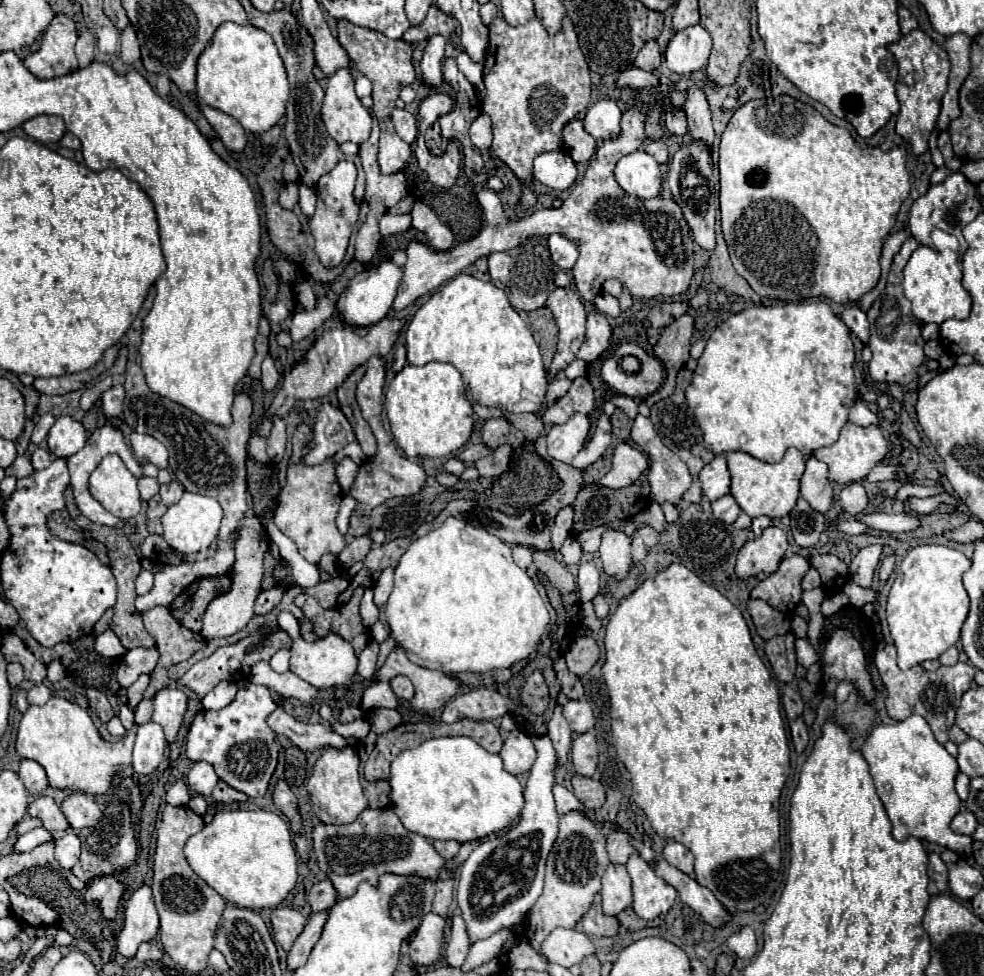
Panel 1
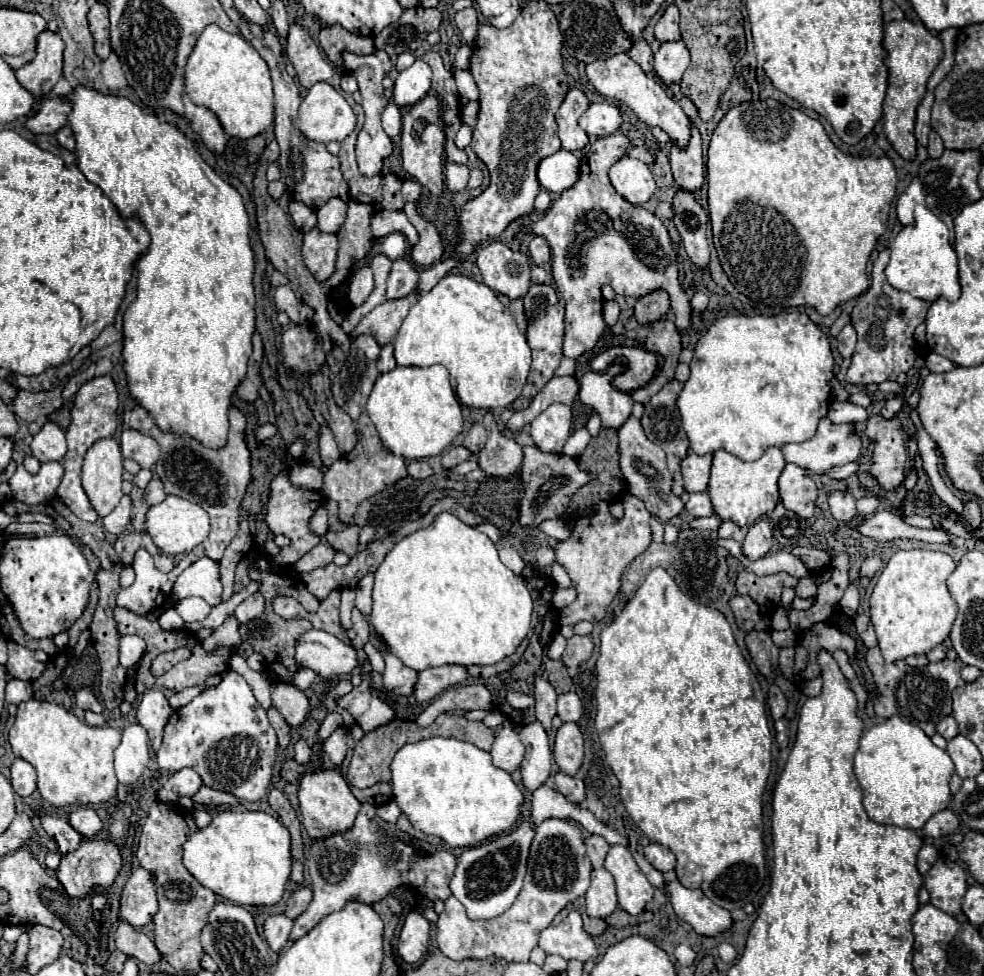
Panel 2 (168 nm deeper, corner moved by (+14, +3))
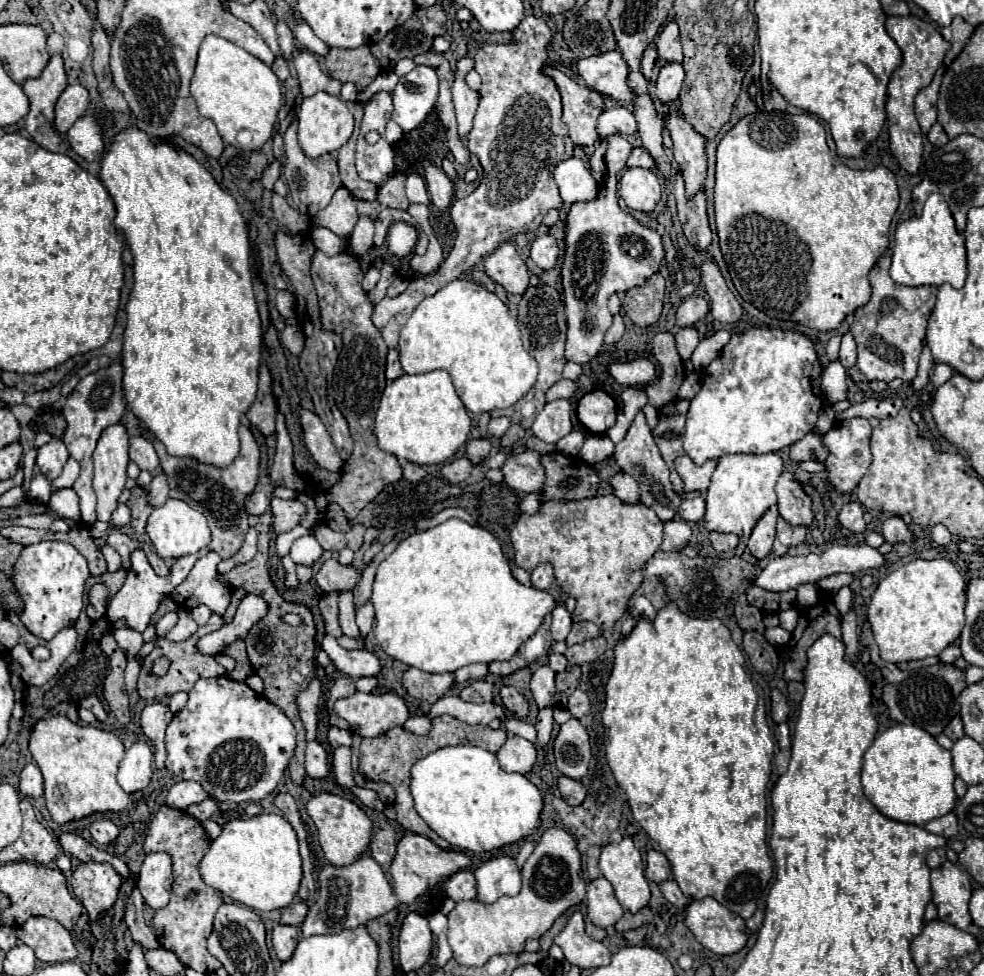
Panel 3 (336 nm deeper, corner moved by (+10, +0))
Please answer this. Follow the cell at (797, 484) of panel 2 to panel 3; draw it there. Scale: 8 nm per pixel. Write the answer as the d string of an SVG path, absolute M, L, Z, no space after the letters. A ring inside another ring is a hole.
M783 472L777 480L777 508L785 522L791 526L809 526L813 522L811 500L791 472Z

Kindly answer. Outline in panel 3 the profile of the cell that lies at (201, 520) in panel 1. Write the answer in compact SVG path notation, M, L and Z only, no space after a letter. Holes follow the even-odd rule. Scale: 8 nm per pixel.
M167 500L163 506L157 506L147 520L147 534L155 546L155 552L163 560L175 560L185 554L199 552L201 548L205 548L211 542L207 518L201 512L193 510L183 500Z

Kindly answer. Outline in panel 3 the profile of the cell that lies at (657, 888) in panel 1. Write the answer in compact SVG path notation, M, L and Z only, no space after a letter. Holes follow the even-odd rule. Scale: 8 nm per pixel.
M623 838L617 844L607 844L601 848L599 868L603 876L611 882L615 898L627 912L639 912L647 906L651 892L645 878L645 866L641 852L635 848L631 838Z

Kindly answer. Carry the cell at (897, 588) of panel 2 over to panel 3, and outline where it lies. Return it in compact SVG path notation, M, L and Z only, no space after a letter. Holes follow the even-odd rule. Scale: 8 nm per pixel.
M915 560L909 562L887 578L883 578L871 598L867 608L867 620L871 622L875 642L879 646L879 654L885 662L909 662L909 660L923 660L929 656L939 656L949 644L953 644L965 624L963 608L965 608L965 580L959 570L947 560Z

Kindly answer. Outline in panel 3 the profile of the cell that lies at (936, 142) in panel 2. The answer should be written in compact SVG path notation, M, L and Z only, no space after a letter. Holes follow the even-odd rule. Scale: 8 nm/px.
M935 122L935 124L931 126L927 138L929 138L929 142L931 142L933 146L943 146L943 144L947 144L947 140L949 140L947 134L945 134L945 130L943 130L943 126L941 126L939 122Z

